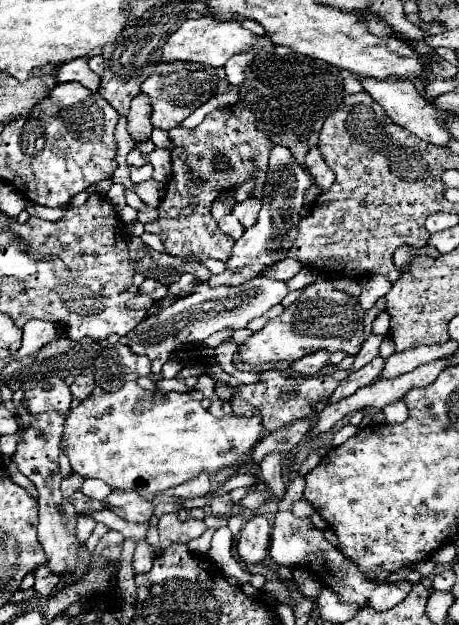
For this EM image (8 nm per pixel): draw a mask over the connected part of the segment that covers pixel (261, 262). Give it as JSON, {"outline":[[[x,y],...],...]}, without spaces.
{"outline":[[[276,145],[270,155],[270,167],[268,167],[268,179],[264,187],[264,199],[262,199],[262,209],[258,215],[258,223],[250,229],[244,231],[244,235],[234,243],[230,259],[226,261],[226,271],[220,275],[212,275],[208,285],[242,285],[254,277],[260,277],[264,269],[270,265],[278,263],[284,259],[284,255],[276,253],[286,253],[294,245],[294,239],[298,231],[294,231],[296,223],[300,221],[300,209],[304,205],[304,193],[306,189],[314,183],[312,175],[300,167],[294,159],[292,153],[286,151],[286,147]]]}

